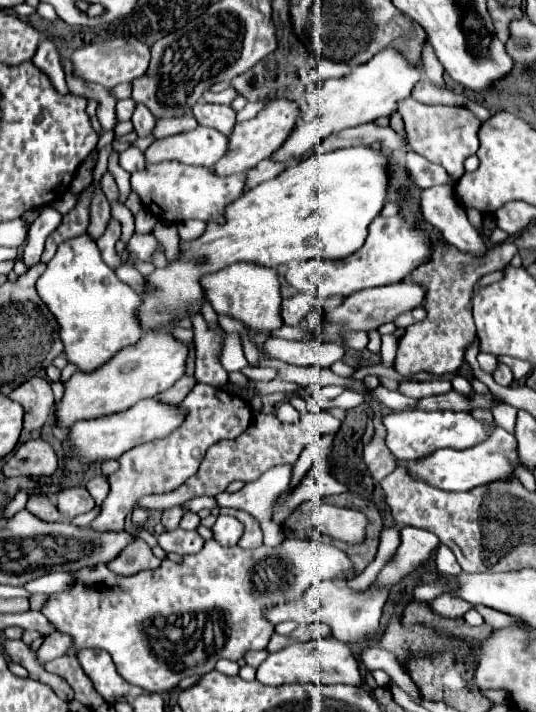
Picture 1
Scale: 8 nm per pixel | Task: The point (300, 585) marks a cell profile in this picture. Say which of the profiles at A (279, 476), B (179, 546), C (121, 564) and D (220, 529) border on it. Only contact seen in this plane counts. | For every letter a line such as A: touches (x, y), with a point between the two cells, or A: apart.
A: touches (273, 546)
B: touches (196, 552)
C: touches (132, 574)
D: touches (223, 545)

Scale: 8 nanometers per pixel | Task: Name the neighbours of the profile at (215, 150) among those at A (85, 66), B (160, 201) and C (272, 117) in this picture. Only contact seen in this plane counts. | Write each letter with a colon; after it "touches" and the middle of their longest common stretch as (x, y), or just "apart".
A: apart
B: touches (179, 161)
C: touches (223, 155)

